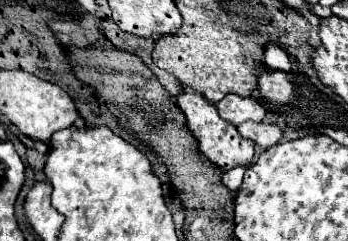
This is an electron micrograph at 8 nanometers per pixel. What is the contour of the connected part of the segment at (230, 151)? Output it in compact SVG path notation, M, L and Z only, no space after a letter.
M195 91L195 93L179 93L179 95L175 97L175 101L177 101L177 107L185 113L185 117L187 117L187 127L193 131L195 139L199 141L201 153L203 153L209 161L213 161L215 165L219 165L223 171L227 171L227 169L231 169L231 167L235 167L235 165L245 165L245 167L247 167L247 165L251 163L255 143L251 143L249 139L243 139L233 123L223 121L223 119L219 117L219 113L217 113L217 105L211 103L211 101L207 101L207 99L203 97L203 93L197 93L197 91Z

